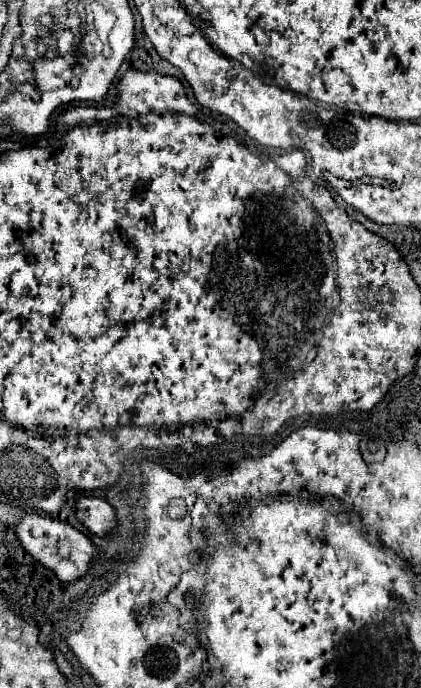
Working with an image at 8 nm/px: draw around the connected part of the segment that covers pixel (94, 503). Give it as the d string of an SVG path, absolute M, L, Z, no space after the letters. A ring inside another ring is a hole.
M80 497L76 505L78 505L78 511L76 511L78 519L88 527L90 533L98 537L106 537L118 525L114 507L104 499Z

